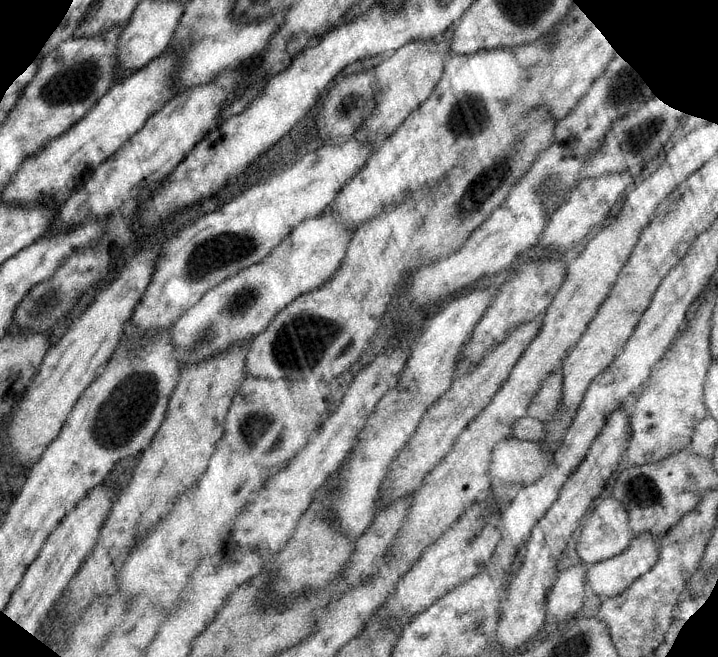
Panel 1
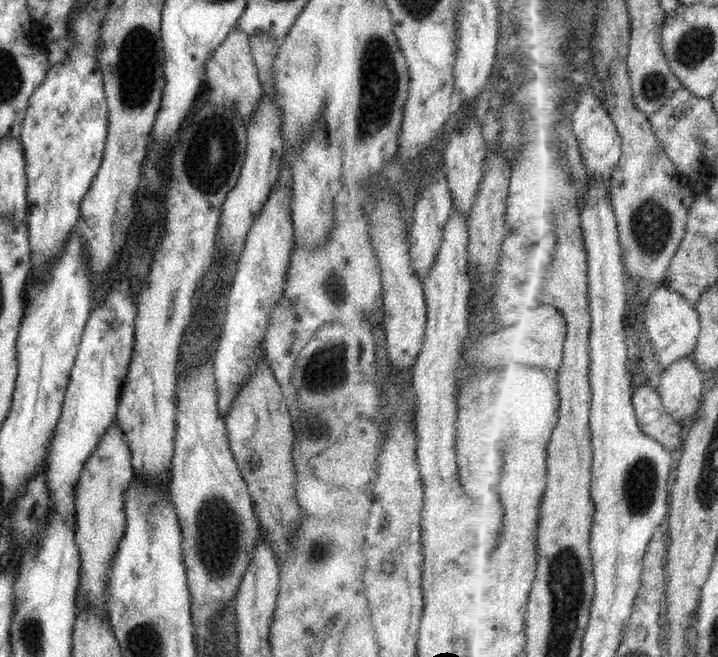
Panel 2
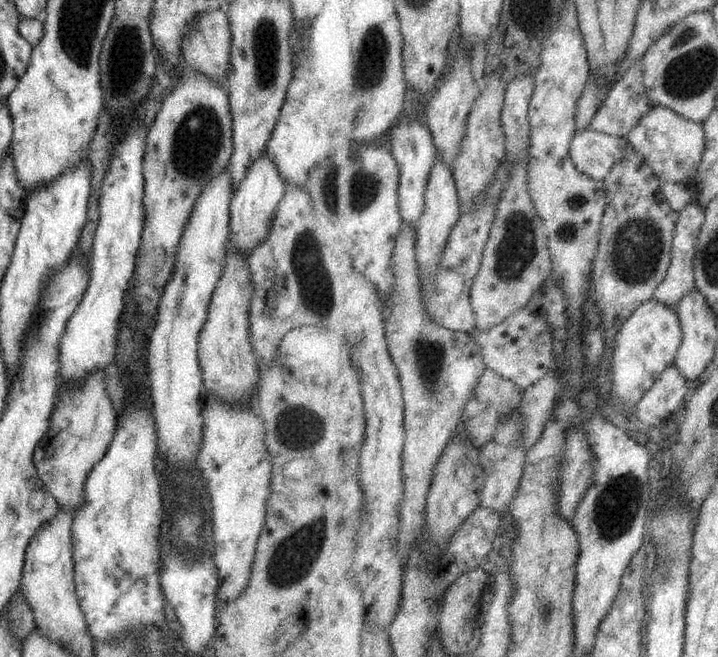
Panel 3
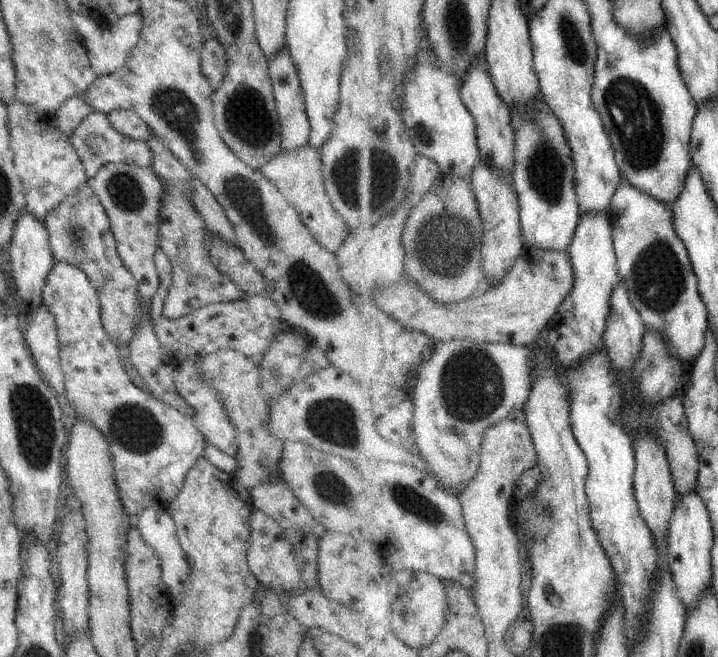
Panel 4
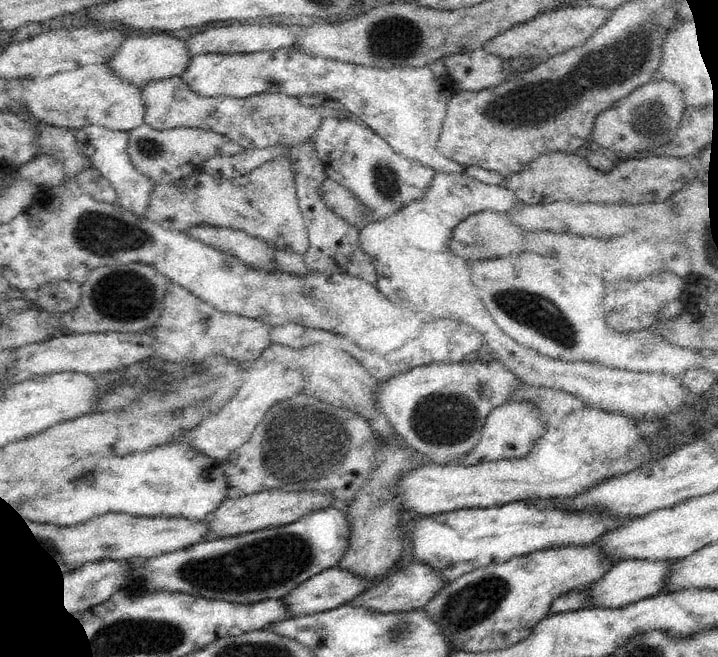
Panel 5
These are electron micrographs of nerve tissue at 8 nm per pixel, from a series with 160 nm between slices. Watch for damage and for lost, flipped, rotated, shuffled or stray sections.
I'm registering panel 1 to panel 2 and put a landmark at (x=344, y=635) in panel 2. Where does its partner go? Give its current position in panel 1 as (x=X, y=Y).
(x=164, y=559)

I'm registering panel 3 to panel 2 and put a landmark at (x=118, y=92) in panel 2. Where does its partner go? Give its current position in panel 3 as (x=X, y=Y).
(x=112, y=85)

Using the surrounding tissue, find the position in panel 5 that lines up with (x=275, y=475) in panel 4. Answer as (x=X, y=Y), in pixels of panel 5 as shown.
(x=469, y=201)

